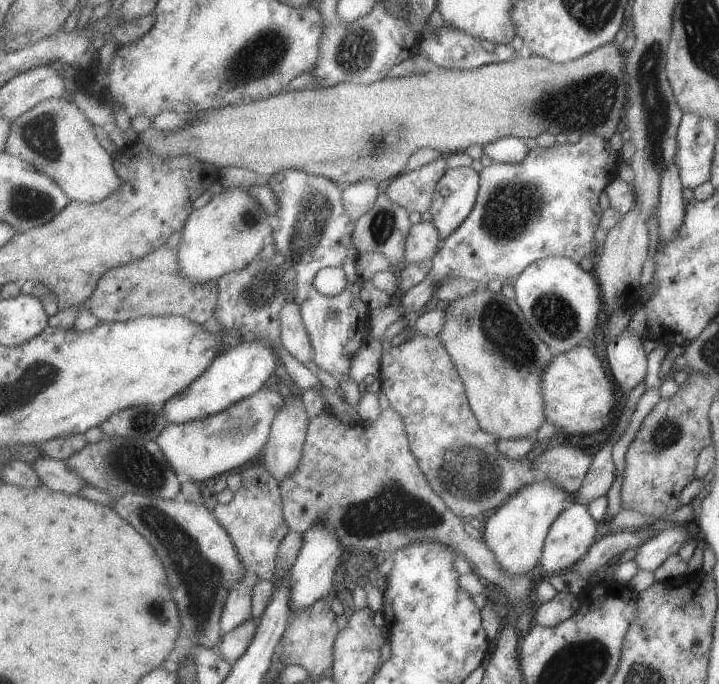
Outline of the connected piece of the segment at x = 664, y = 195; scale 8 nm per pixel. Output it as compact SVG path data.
M670 162L670 166L664 168L660 178L660 208L658 210L658 234L664 244L672 242L676 232L680 230L680 224L684 222L684 198L680 170L676 162Z

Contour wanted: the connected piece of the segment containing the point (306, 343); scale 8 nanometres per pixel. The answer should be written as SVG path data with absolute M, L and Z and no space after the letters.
M293 299L282 310L284 346L304 364L315 360L315 346L302 314L302 306Z

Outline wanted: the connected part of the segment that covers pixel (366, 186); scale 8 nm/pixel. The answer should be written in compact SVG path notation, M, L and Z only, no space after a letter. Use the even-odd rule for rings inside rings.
M364 180L346 187L344 204L348 206L348 214L352 214L354 222L357 223L376 206L382 187L376 180Z

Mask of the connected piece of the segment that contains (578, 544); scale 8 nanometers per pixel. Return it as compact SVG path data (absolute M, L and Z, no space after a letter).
M579 502L570 503L556 518L551 526L550 532L547 534L546 544L543 548L542 568L546 572L567 572L568 568L572 568L578 564L583 557L586 557L590 547L594 544L594 536L596 536L596 520L590 514L587 505Z

